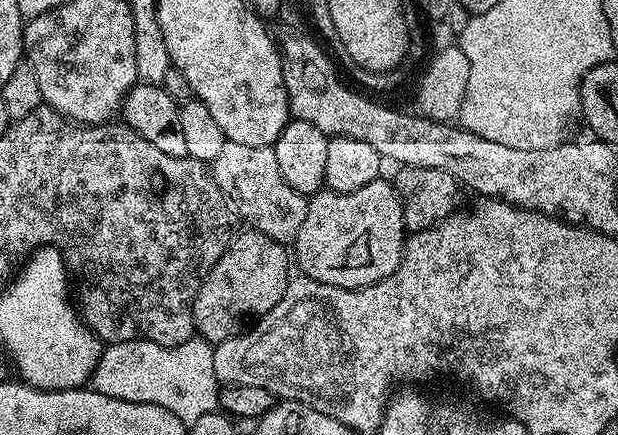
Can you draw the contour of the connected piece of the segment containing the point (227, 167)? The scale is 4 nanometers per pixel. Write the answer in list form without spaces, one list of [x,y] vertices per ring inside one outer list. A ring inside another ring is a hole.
[[[226,140],[219,156],[212,160],[211,171],[219,190],[232,201],[240,219],[242,216],[252,231],[262,232],[280,244],[292,245],[299,234],[299,226],[303,226],[303,218],[307,218],[309,202],[295,186],[288,184],[287,178],[283,178],[273,147],[243,146]]]

